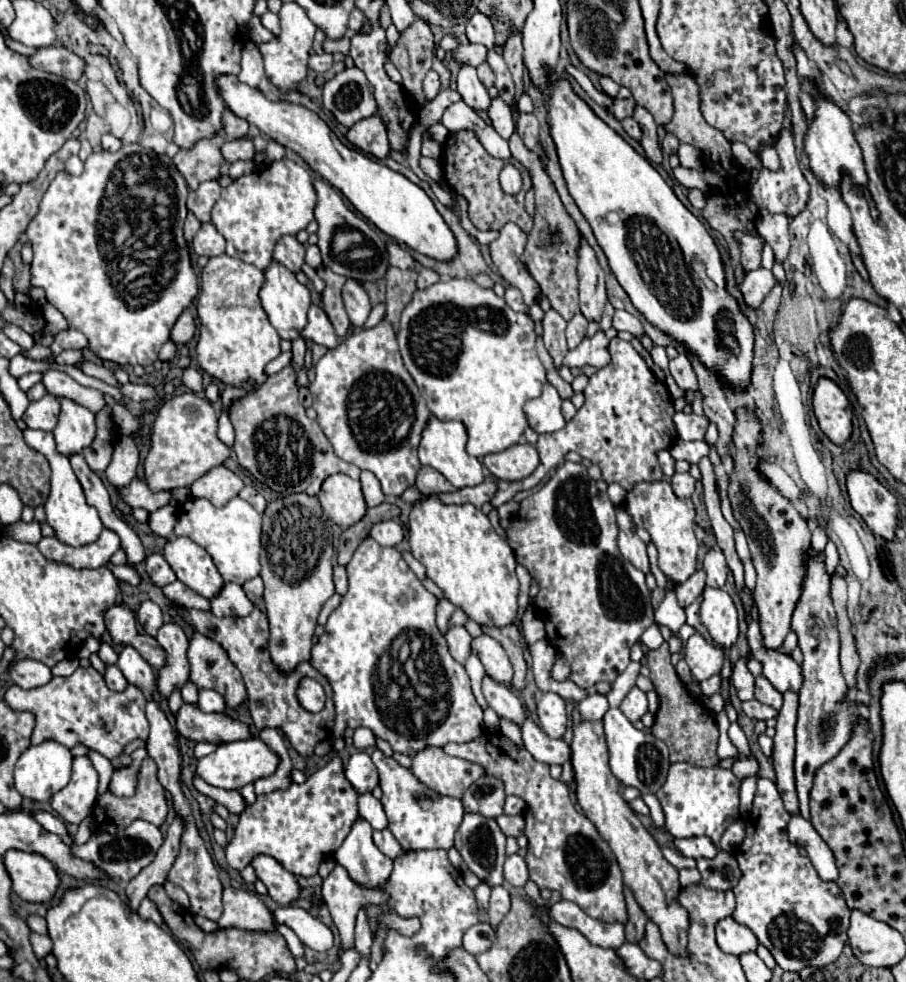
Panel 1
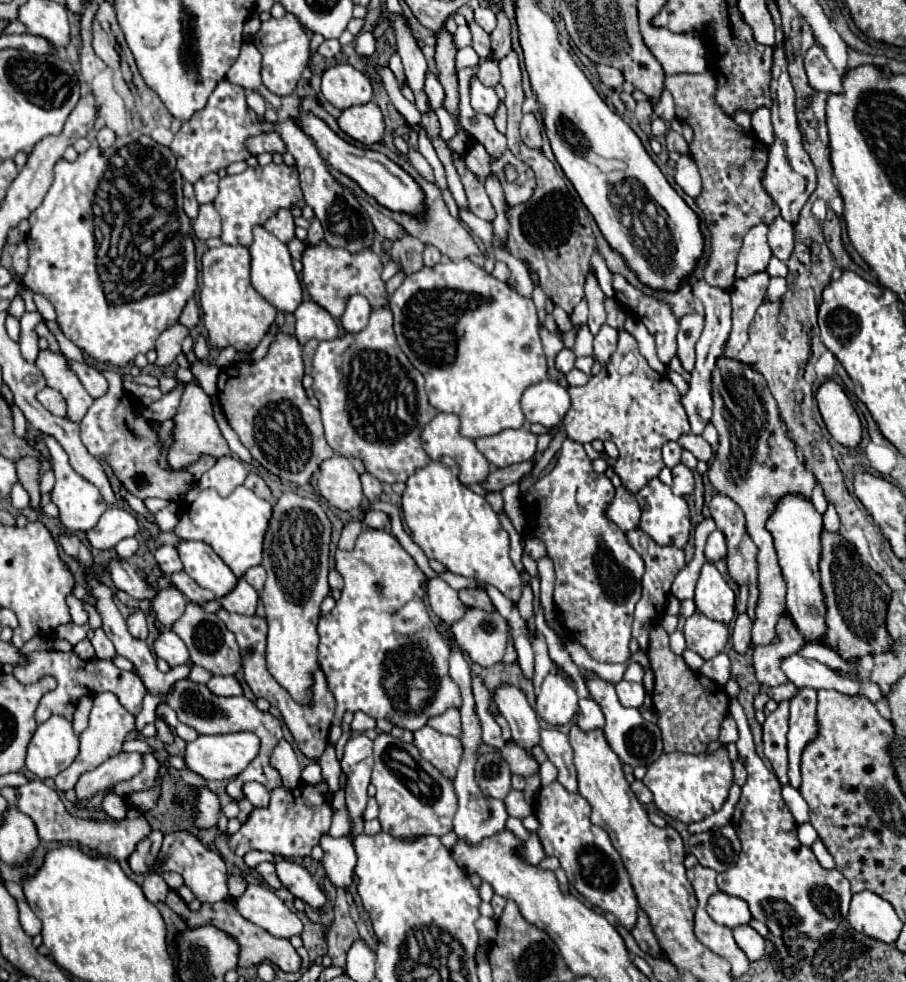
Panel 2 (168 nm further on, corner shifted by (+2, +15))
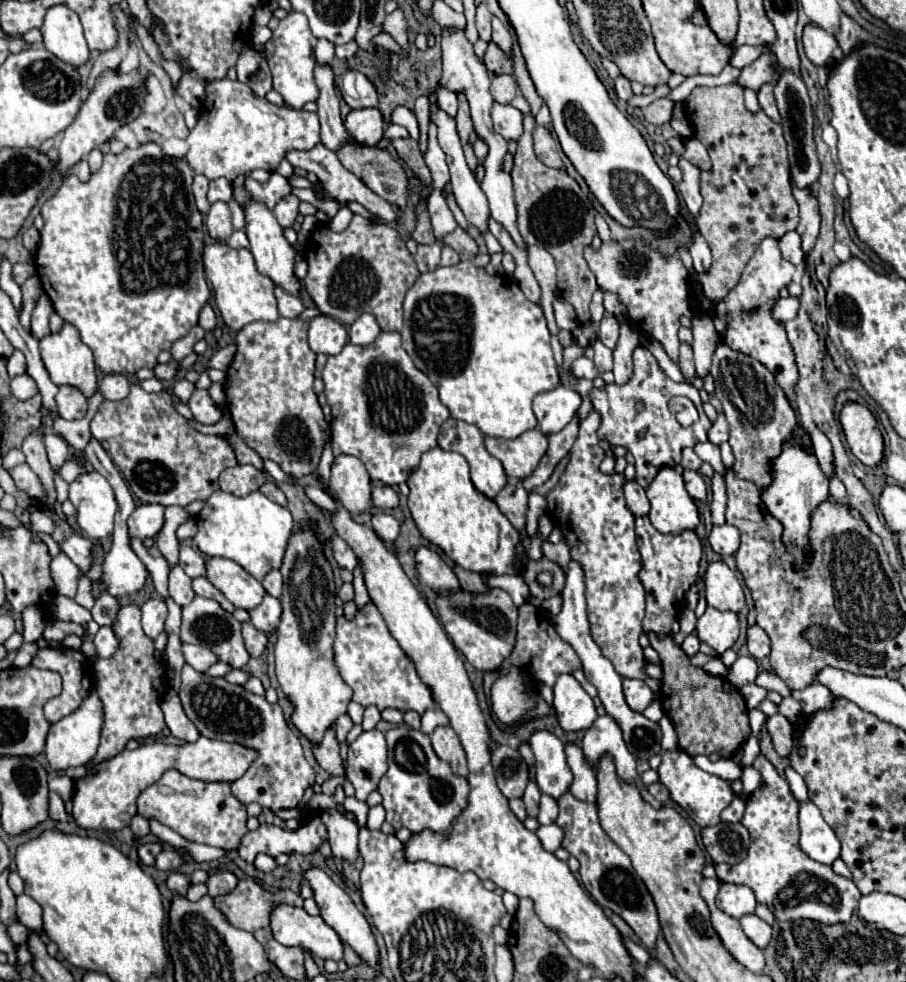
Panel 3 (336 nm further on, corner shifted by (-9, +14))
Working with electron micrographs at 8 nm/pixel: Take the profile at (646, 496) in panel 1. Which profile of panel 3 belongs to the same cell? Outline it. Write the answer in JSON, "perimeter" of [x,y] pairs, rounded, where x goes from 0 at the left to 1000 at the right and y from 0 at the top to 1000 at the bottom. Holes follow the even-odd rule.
{"perimeter":[[[732,476],[716,494],[714,506],[719,510],[716,529],[725,541],[749,545],[772,535],[769,514],[756,500],[754,486],[745,478]]]}

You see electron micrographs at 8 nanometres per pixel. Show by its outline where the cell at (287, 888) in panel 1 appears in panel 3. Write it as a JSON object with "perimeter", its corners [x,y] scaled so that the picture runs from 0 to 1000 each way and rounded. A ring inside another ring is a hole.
{"perimeter":[[[345,883],[345,885],[339,885],[339,887],[334,889],[334,893],[339,895],[339,899],[343,901],[343,905],[345,905],[345,909],[348,909],[348,920],[350,920],[352,926],[354,926],[357,938],[359,938],[363,944],[368,944],[368,946],[372,948],[372,952],[376,954],[376,958],[385,960],[385,962],[396,970],[396,975],[398,975],[401,979],[405,979],[407,983],[416,983],[416,970],[418,970],[418,966],[416,966],[414,954],[412,954],[412,950],[409,950],[409,944],[407,944],[405,936],[403,936],[401,930],[392,924],[392,920],[387,918],[387,913],[385,913],[374,901],[370,901],[370,899],[363,895],[363,891],[357,889],[354,885],[348,885],[348,883]]]}

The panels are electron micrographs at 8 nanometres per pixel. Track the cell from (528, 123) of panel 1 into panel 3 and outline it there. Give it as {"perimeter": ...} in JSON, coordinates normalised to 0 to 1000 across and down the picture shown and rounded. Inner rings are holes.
{"perimeter":[[[593,127],[588,133],[588,142],[591,142],[591,156],[604,170],[621,170],[619,160],[615,156],[615,144],[604,129]]]}

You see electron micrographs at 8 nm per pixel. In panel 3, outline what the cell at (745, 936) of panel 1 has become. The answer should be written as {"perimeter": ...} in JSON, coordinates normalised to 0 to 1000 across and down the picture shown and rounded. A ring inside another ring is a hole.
{"perimeter":[[[798,899],[791,909],[791,924],[798,930],[802,930],[805,934],[818,936],[820,932],[833,930],[833,924],[836,924],[833,909],[829,905],[825,905],[822,901]]]}

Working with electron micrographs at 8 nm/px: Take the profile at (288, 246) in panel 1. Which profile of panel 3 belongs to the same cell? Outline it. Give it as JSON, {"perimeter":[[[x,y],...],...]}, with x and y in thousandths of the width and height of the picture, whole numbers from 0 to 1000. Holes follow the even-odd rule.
{"perimeter":[[[317,199],[312,205],[308,205],[308,209],[304,209],[301,217],[304,217],[304,221],[306,221],[306,225],[308,225],[308,229],[312,233],[321,233],[323,231],[326,223],[330,219],[328,211],[330,211],[330,203],[326,199]]]}

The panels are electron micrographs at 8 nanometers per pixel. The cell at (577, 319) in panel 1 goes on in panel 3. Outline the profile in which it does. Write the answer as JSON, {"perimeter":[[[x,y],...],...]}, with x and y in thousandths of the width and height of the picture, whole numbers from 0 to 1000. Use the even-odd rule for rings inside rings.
{"perimeter":[[[659,294],[657,298],[655,298],[655,307],[652,307],[652,325],[655,327],[663,327],[663,323],[666,323],[666,296],[663,294]]]}

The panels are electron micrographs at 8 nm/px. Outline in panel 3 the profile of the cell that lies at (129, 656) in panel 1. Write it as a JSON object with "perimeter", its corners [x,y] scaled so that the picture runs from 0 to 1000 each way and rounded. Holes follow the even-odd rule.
{"perimeter":[[[164,610],[156,618],[156,638],[162,649],[173,651],[175,645],[180,645],[180,634],[184,628],[184,618],[180,610]]]}

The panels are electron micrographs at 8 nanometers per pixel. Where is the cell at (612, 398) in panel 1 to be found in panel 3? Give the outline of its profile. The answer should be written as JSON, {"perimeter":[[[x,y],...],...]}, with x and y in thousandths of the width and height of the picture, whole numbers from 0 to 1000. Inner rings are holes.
{"perimeter":[[[705,351],[699,357],[696,386],[688,392],[674,390],[674,392],[668,392],[666,396],[652,396],[650,406],[655,410],[655,416],[663,423],[663,433],[659,439],[661,447],[672,449],[674,453],[685,453],[685,455],[694,457],[694,461],[701,465],[701,478],[703,478],[701,490],[710,498],[714,498],[719,494],[719,490],[723,488],[723,484],[727,482],[730,476],[747,476],[749,474],[754,455],[765,455],[767,451],[780,449],[780,437],[785,435],[785,429],[776,419],[772,398],[765,392],[741,388],[727,376],[719,357],[712,355],[710,351]],[[745,402],[760,404],[772,419],[772,429],[758,437],[754,433],[749,433],[749,429],[736,416],[738,406]]]}

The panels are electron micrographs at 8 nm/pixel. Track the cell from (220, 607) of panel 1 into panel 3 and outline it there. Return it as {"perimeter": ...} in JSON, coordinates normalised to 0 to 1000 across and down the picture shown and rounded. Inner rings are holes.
{"perimeter":[[[292,606],[288,616],[279,618],[275,622],[275,628],[277,628],[277,634],[286,643],[297,647],[297,643],[308,636],[308,628],[310,628],[310,614],[308,614],[308,610],[304,610],[299,606]]]}

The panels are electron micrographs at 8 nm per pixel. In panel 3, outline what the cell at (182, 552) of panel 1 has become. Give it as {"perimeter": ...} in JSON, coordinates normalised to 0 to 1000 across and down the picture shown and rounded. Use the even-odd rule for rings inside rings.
{"perimeter":[[[226,567],[226,579],[228,592],[235,594],[259,618],[279,620],[292,606],[290,596],[259,571],[246,567]]]}

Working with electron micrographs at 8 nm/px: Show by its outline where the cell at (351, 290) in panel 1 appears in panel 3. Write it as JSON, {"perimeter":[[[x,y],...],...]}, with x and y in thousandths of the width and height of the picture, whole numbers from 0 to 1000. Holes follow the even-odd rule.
{"perimeter":[[[398,319],[385,333],[385,343],[390,351],[407,351],[418,339],[421,333],[409,319]]]}

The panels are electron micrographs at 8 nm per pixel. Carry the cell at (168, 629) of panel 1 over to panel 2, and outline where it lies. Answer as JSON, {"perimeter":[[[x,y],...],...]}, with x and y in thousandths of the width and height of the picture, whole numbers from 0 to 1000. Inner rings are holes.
{"perimeter":[[[192,595],[172,603],[172,611],[168,613],[168,617],[172,621],[172,629],[179,635],[179,642],[190,640],[190,635],[203,625],[205,615],[208,615],[208,609]]]}

